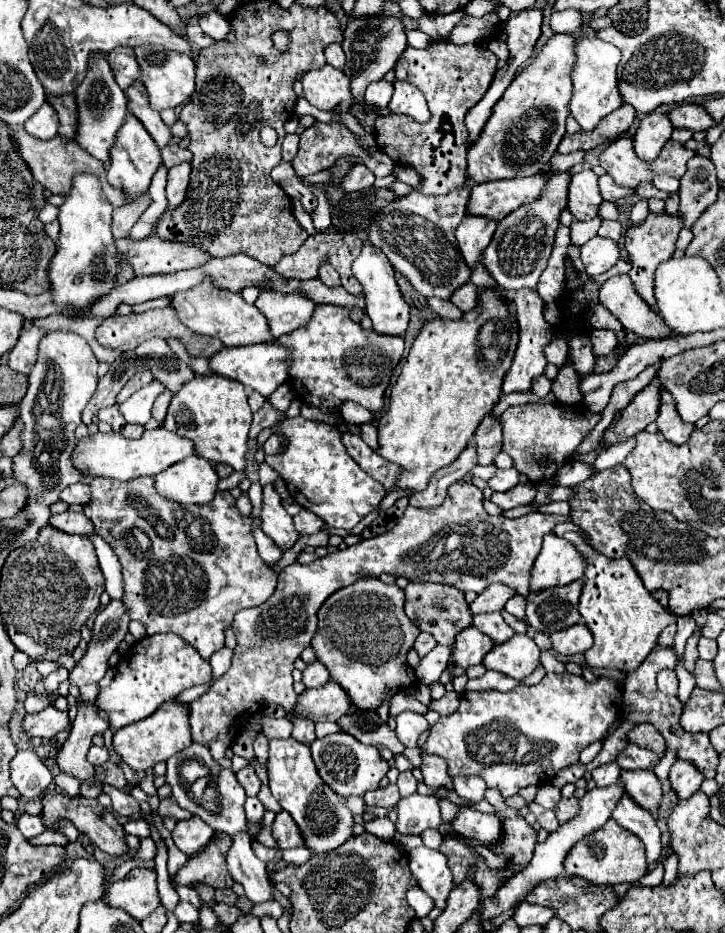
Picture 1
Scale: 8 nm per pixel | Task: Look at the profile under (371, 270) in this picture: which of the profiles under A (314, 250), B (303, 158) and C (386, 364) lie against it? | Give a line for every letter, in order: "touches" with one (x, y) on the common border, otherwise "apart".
A: touches (352, 271)
B: apart
C: touches (385, 334)

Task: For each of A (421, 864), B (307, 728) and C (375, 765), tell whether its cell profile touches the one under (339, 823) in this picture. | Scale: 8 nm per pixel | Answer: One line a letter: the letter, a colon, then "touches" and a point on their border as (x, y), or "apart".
A: apart
B: touches (300, 741)
C: touches (321, 777)

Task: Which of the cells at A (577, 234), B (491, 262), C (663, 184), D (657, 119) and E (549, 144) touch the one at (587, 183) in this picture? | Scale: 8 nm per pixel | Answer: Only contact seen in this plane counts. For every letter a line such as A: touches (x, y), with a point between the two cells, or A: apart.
A: touches (586, 220)
B: touches (568, 192)
C: apart
D: apart
E: apart

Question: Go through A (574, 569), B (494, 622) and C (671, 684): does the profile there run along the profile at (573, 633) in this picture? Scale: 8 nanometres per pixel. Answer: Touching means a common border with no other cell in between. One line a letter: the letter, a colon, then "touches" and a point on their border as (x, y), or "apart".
A: apart
B: apart
C: apart

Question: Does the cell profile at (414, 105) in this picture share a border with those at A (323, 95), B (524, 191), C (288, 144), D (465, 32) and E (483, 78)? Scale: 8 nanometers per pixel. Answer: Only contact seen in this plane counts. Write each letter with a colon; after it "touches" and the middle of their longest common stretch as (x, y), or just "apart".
A: apart
B: apart
C: apart
D: apart
E: touches (425, 101)

